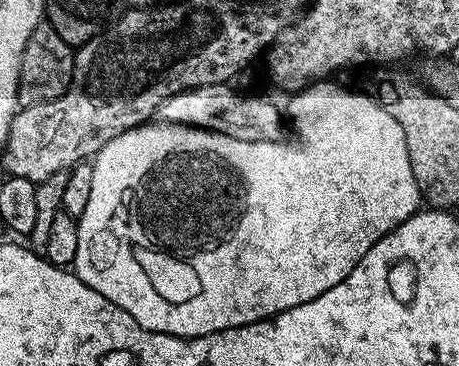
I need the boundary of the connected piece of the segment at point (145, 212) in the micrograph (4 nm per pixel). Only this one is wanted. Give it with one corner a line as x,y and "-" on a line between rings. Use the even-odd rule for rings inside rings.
314,83
309,87
295,92
294,97
290,101
290,113
288,109
288,117
294,120
294,129
298,132
298,137
302,140
302,145
289,145
286,139
280,141
249,141
248,139
236,139
229,137
223,133
213,133
210,129
194,129
190,125
168,125
165,123
147,123
139,125
136,129
129,129
126,134
118,133
105,145
103,149
93,158
92,164
94,171
92,173
92,192
88,195
88,207
84,207
81,217
77,218
78,223
78,242
76,243
76,259
72,266
73,272
77,273
78,278
83,281
88,287
92,287
92,291
100,291
100,295
104,295
104,299
108,299
112,303
116,303
116,307
120,307
124,311
128,311
128,315
132,315
132,319
136,319
136,323
140,323
142,329
147,331
156,331
157,333
167,333
173,337
203,337
204,335
212,335
219,333
225,329
235,329
241,325
248,323
256,323
263,321
265,317
274,317
277,313
288,311
292,307
300,307
300,303
308,303
308,299
316,299
316,295
324,295
324,291
328,291
332,287
336,287
336,283
340,283
351,273
360,263
360,259
364,259
364,255
368,255
370,248
381,239
386,233
391,233
396,226
404,223
413,213
419,212
420,209
420,194
418,192
418,184
412,175
412,163
406,160
406,140
404,139
404,131
398,128
397,122
391,120
391,117
382,112
382,106
377,104
373,96
365,97
362,93
353,93
350,89
341,89
338,85
326,85
330,83

